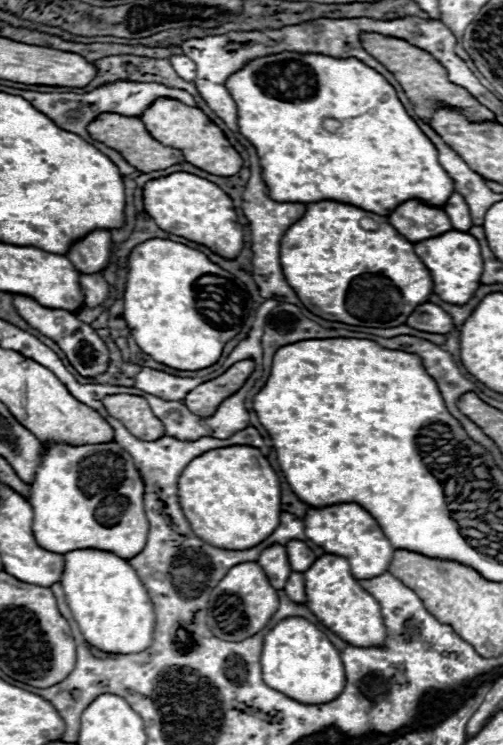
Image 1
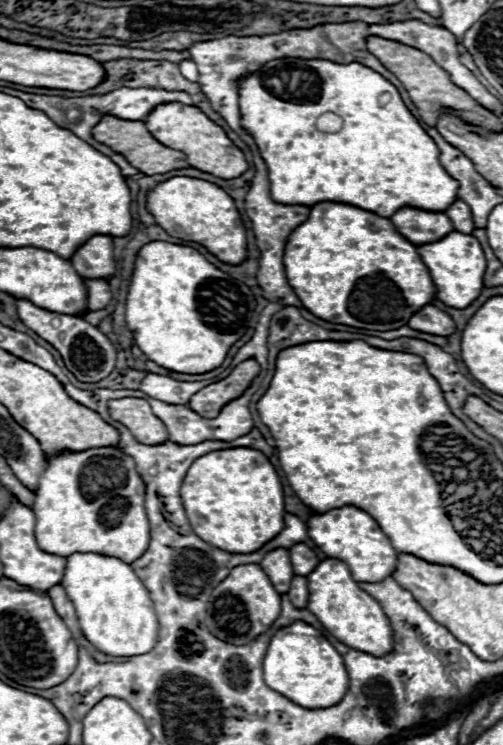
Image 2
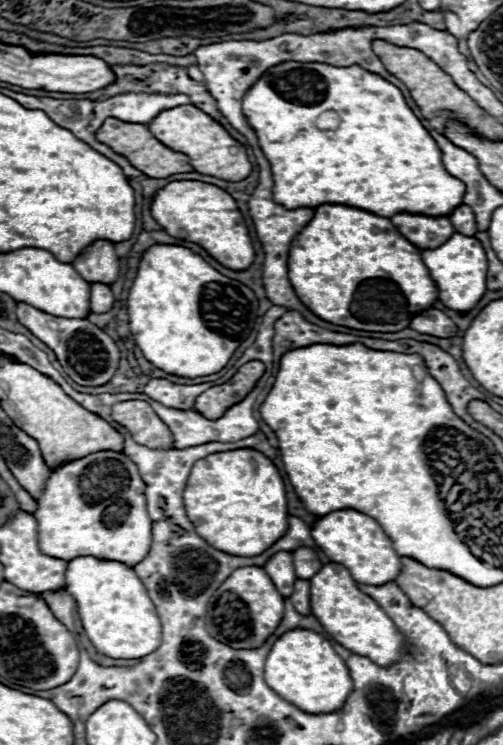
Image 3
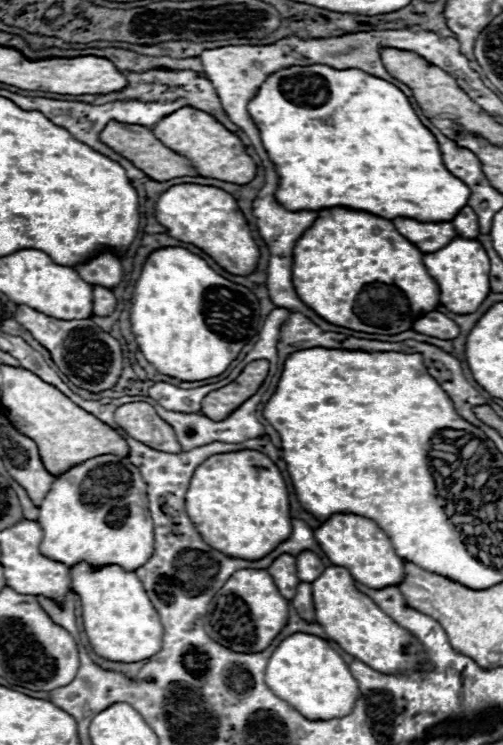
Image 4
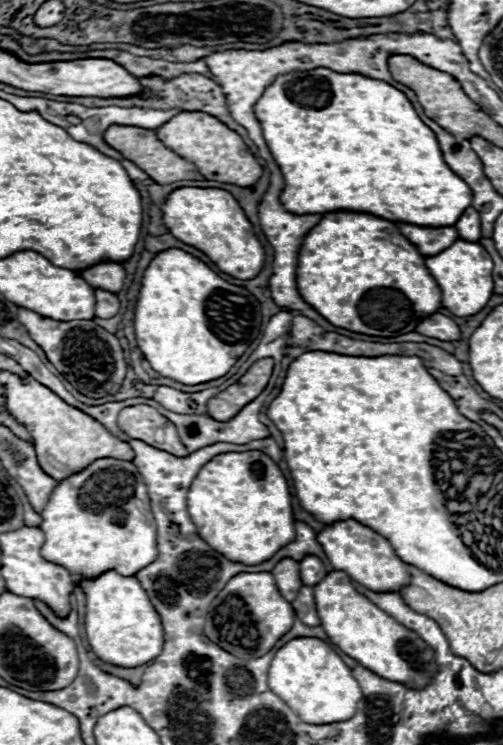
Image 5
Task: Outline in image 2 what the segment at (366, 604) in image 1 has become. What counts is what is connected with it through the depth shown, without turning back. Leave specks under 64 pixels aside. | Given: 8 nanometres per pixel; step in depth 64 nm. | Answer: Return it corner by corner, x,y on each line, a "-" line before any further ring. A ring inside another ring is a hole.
322,560
308,578
308,610
318,618
318,622
336,636
342,644
352,650
368,652
374,656
386,656
394,650
394,632
390,620
382,612
380,604
358,588
348,566
342,560

